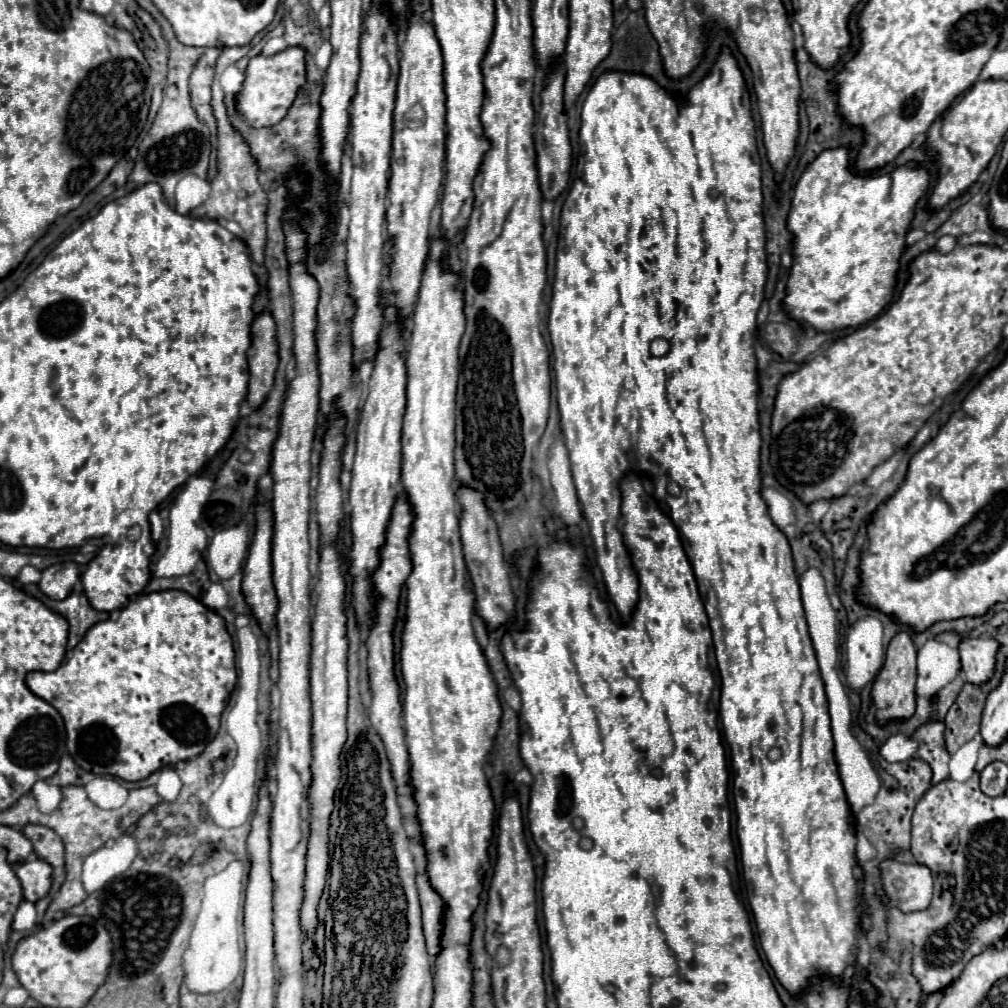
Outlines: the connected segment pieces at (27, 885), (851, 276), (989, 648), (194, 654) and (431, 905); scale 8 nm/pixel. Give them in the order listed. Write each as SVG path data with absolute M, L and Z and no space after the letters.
M42 859L26 861L26 863L18 865L16 867L16 877L22 883L24 899L32 901L32 903L42 899L52 887L52 869Z
M846 147L822 151L796 183L788 229L796 237L794 265L788 279L784 309L792 319L810 325L816 331L838 331L872 321L894 297L900 257L906 251L906 233L910 231L916 203L930 187L930 171L916 161L896 167L884 175L858 175L850 169L850 151Z
M964 637L960 641L958 651L962 659L962 671L970 683L980 685L992 677L996 649L998 643L992 637Z
M158 591L158 593L144 593L144 595L136 597L118 613L118 617L106 619L106 621L94 625L94 629L90 629L90 633L86 633L86 637L74 647L70 659L66 659L52 673L44 673L44 671L28 673L26 685L30 687L30 691L34 695L38 695L40 699L54 705L54 709L58 709L58 713L62 715L64 725L66 725L66 749L78 767L82 767L84 771L90 771L94 775L112 775L112 777L118 777L124 781L142 781L142 779L150 777L154 771L160 771L164 767L174 767L180 761L198 757L206 749L206 745L218 733L222 711L226 709L228 699L236 687L236 677L238 675L236 675L236 667L234 667L234 645L232 645L230 633L226 631L224 619L216 611L208 609L202 601L198 601L196 597L192 597L188 593Z
M418 875L416 885L418 885L418 893L420 893L420 903L422 903L422 921L424 921L428 953L432 957L436 957L440 951L440 931L442 931L440 917L444 911L444 903L438 897L438 893L434 893L434 889L430 887L426 875Z

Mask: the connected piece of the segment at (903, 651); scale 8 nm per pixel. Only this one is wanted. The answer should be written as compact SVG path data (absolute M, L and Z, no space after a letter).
M904 631L896 633L886 649L886 661L880 669L874 687L872 687L872 701L876 709L876 719L880 725L892 719L908 719L914 715L916 709L916 645L912 637Z

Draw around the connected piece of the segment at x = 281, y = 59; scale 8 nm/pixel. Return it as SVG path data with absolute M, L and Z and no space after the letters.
M286 47L276 55L256 55L246 67L244 89L238 95L238 111L252 127L272 127L282 121L294 103L298 91L306 83L306 51L302 47Z

